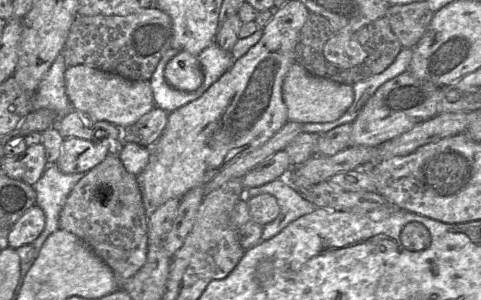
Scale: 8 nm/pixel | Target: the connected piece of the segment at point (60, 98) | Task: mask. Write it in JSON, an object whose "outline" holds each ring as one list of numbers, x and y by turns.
{"outline":[[60,53,33,95,32,111,49,109,54,111,58,118,62,118,75,110,66,94,64,78,66,69,63,55]]}

